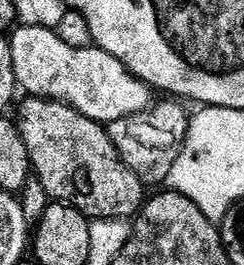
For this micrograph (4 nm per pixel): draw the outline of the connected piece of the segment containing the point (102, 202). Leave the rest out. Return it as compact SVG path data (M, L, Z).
M31 96L25 100L17 106L16 124L28 147L33 176L44 185L49 200L72 205L91 219L133 218L147 200L148 189L120 159L107 126L62 101Z

